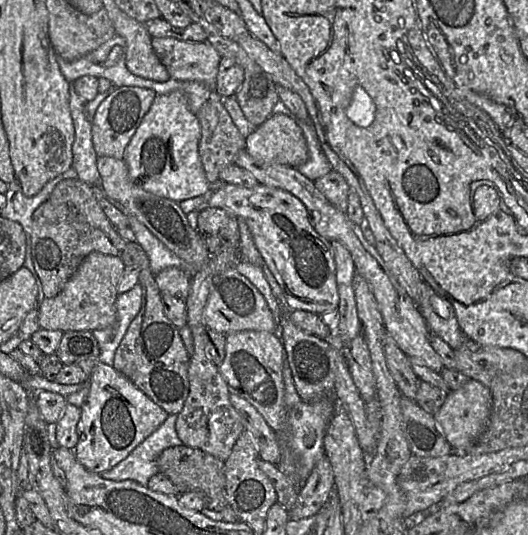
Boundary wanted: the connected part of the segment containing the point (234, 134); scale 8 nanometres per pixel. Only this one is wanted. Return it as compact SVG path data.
M218 96L203 104L196 115L201 127L199 156L207 180L216 183L221 170L234 164L239 152L244 150L245 138Z

